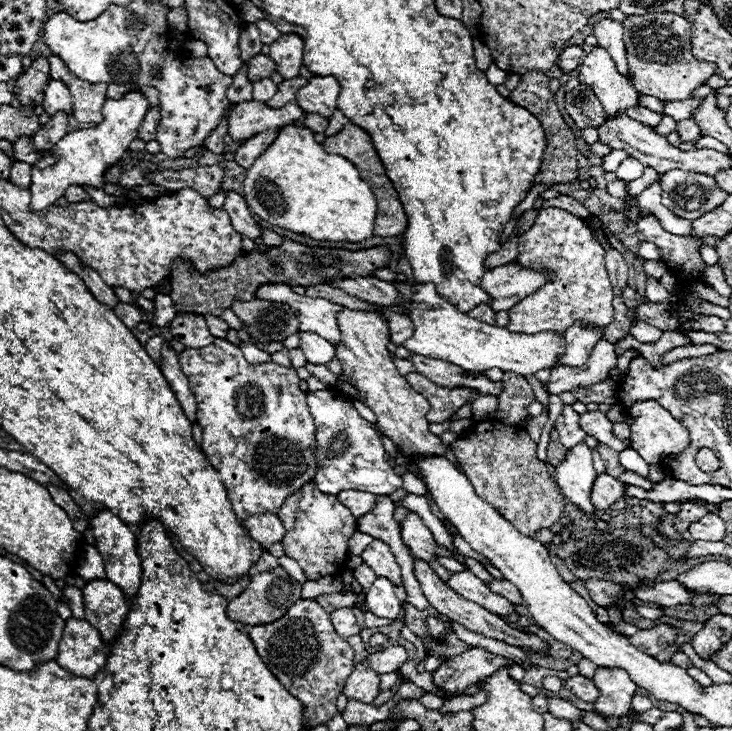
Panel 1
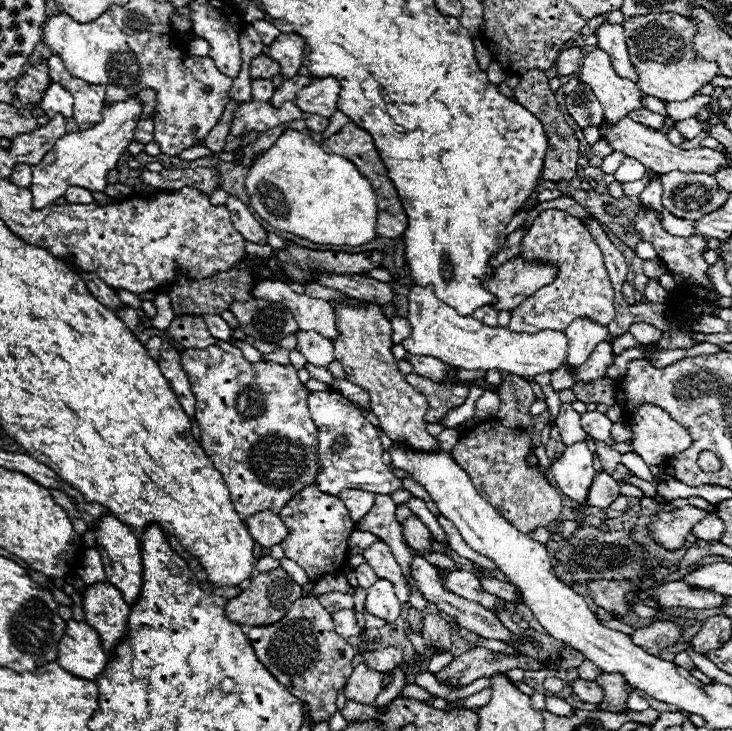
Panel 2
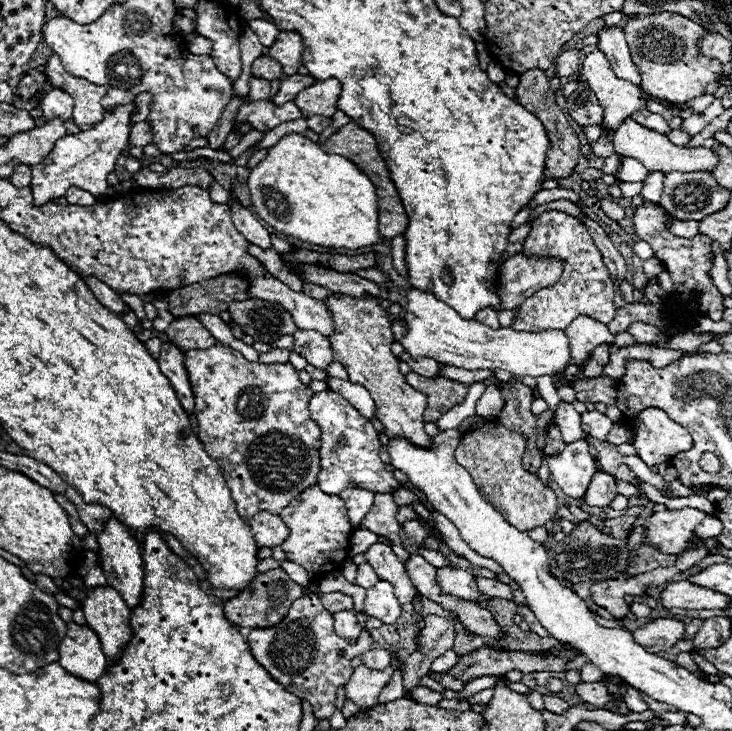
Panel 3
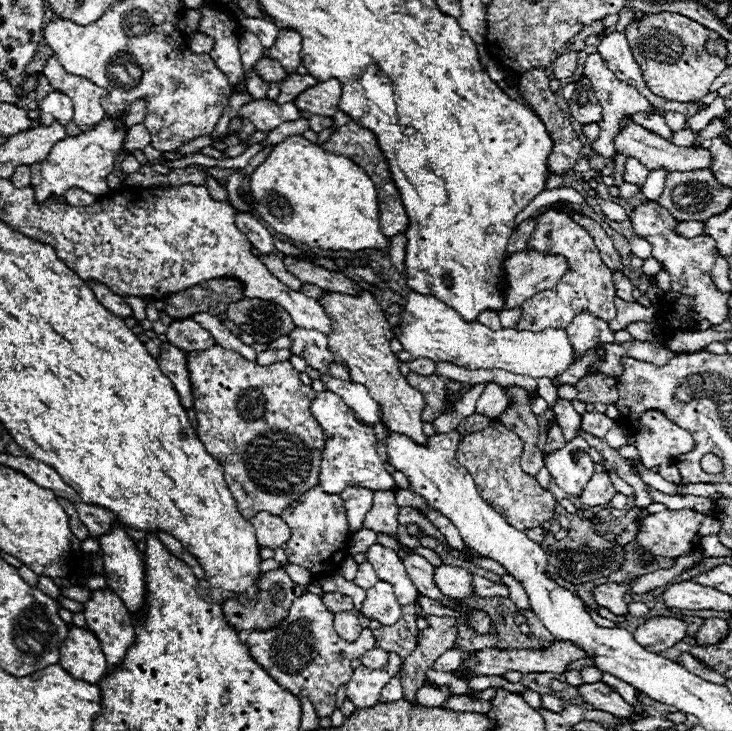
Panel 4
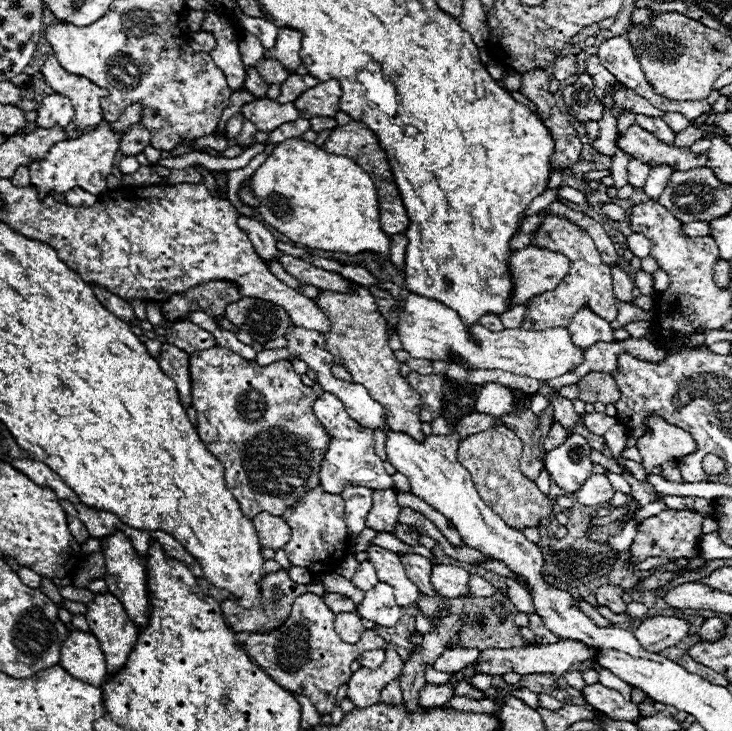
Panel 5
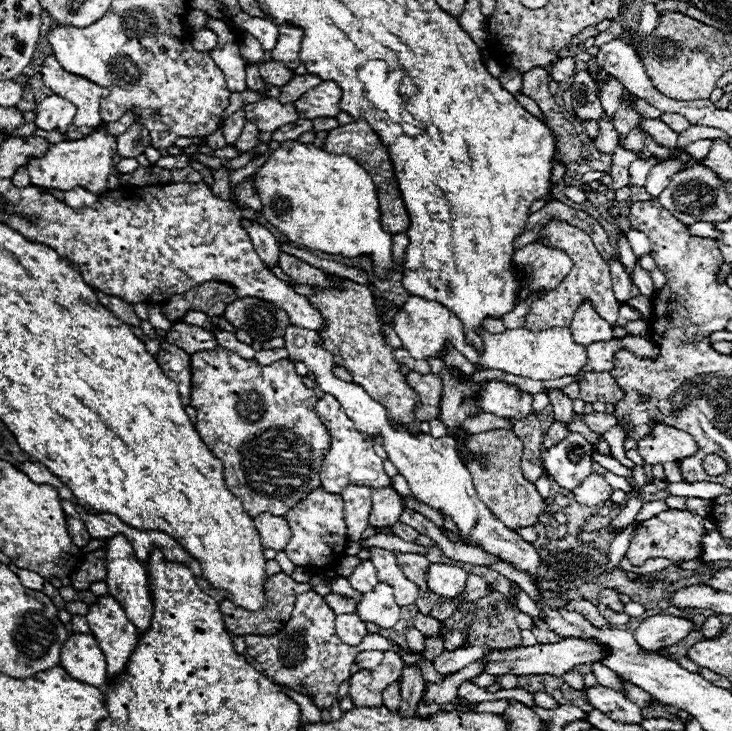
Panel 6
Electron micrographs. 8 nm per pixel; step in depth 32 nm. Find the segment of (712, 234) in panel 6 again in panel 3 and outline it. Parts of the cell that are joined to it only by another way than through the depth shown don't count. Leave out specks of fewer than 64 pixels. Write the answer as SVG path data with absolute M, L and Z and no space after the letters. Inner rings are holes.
M670 218L670 232L674 232L674 236L696 236L698 234L698 222L696 220L678 220L678 218Z

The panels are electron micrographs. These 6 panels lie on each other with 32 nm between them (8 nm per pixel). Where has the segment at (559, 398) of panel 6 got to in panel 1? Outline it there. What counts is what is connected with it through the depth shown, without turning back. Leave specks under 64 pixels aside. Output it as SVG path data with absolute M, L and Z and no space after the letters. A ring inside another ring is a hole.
M566 404L566 406L562 408L562 414L560 414L560 416L556 418L556 422L554 422L554 428L558 430L560 440L562 440L562 446L564 446L566 450L574 448L574 444L584 442L584 438L586 438L586 432L582 432L578 420L580 420L580 414L574 412L572 406Z

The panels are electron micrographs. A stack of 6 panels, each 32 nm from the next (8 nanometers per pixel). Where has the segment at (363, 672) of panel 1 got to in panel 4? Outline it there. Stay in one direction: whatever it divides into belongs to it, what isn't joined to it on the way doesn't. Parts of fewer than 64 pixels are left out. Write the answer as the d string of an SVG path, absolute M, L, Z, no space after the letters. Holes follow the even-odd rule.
M388 652L387 665L379 670L370 670L366 666L360 666L354 670L350 682L346 684L346 696L358 706L358 708L370 708L378 704L380 690L390 682L391 678L400 672L402 660L394 652Z

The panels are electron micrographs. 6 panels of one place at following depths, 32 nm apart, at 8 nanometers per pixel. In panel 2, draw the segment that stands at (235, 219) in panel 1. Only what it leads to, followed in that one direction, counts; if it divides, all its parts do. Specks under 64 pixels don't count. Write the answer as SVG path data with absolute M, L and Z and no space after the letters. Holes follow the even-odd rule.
M230 194L226 200L226 208L230 208L230 218L234 228L242 232L246 240L256 244L266 244L266 230L260 226L260 222L252 216L252 210L238 196Z

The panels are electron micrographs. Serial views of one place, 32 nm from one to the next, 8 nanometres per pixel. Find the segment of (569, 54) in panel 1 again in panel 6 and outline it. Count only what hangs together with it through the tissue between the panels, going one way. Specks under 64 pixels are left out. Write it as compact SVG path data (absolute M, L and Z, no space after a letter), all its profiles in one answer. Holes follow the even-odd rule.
M570 56L570 58L560 58L560 60L556 60L556 64L554 64L552 72L550 72L552 80L556 80L556 82L562 82L562 80L574 76L574 74L576 74L576 62L574 62L572 56Z

